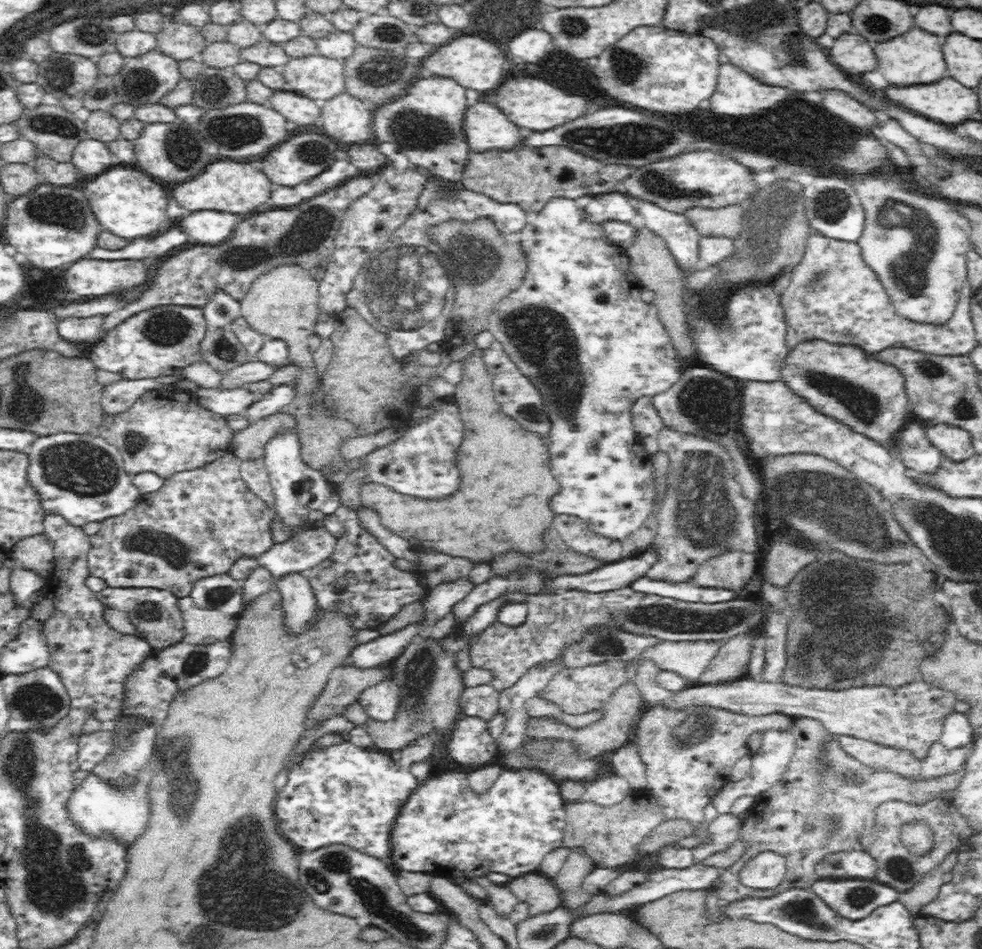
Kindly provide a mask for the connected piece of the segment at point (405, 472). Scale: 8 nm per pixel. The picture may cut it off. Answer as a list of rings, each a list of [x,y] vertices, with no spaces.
[[[436,400],[440,410],[423,423],[410,425],[408,432],[391,445],[379,448],[366,457],[369,482],[383,485],[401,496],[442,502],[444,498],[456,494],[462,486],[462,476],[458,468],[458,450],[464,440],[464,426],[458,407],[451,401]]]

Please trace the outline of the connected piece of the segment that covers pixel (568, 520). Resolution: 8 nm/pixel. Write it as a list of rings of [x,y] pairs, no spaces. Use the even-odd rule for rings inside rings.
[[[556,515],[553,529],[562,535],[562,539],[572,550],[598,559],[601,562],[613,563],[622,558],[622,547],[618,542],[595,534],[589,525],[580,518],[570,515]]]

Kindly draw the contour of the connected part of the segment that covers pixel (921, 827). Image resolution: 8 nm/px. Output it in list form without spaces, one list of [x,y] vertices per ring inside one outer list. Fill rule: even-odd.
[[[912,820],[904,824],[899,833],[904,848],[915,857],[923,857],[931,853],[936,846],[935,832],[924,820]]]

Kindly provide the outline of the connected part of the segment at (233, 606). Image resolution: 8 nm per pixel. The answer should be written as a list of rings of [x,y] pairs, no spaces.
[[[228,573],[196,581],[189,598],[198,609],[214,609],[238,616],[244,609],[241,596],[244,581],[232,580]]]

